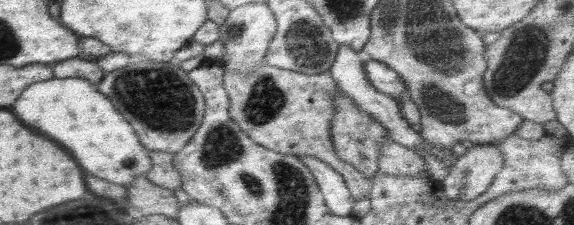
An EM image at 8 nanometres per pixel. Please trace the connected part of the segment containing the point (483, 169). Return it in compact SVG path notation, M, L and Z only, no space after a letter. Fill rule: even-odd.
M475 144L457 158L453 167L448 170L447 179L441 181L444 194L452 200L471 201L489 188L501 168L503 168L503 155L495 144Z

